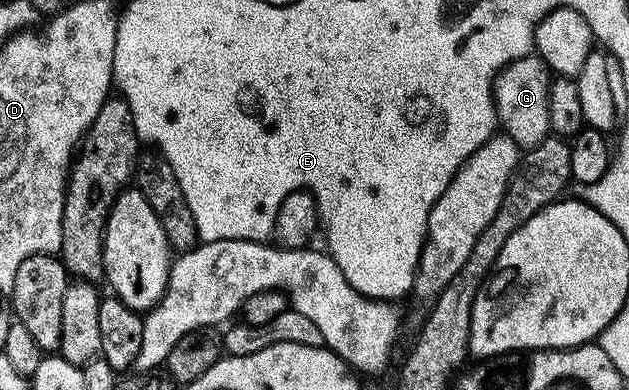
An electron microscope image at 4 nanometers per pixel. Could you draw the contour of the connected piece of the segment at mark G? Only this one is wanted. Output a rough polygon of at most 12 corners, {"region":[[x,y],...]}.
{"region":[[535,52],[495,77],[498,125],[520,148],[551,128],[553,74]]}

